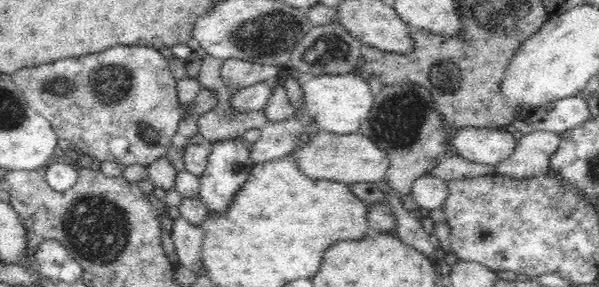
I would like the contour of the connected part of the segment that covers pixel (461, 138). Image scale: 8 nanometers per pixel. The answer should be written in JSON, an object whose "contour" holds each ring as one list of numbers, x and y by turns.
{"contour":[[464,127,454,129,451,145,466,160,496,166,509,159,517,145,512,133,499,129]]}

